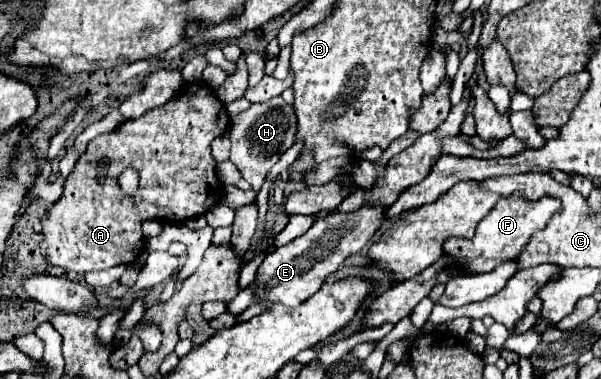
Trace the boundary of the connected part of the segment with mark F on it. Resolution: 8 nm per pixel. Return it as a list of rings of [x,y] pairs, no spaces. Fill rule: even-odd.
[[[520,195],[500,199],[494,209],[478,223],[476,235],[472,239],[450,239],[444,245],[444,255],[450,257],[452,269],[462,275],[476,275],[494,271],[504,261],[512,261],[518,257],[522,247],[530,241],[530,237],[544,229],[548,219],[560,209],[560,201],[552,197],[542,197],[536,203],[522,201]]]

